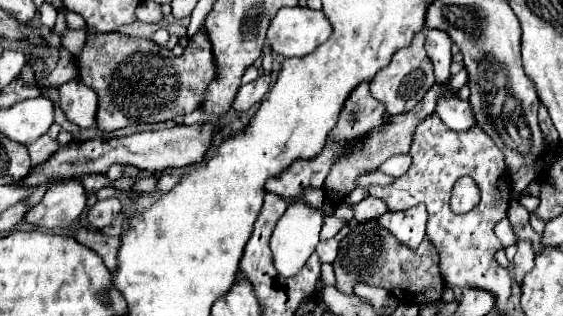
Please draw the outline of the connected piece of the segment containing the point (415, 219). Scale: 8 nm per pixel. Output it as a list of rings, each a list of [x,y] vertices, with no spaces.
[[[416,205],[414,209],[400,211],[400,213],[386,213],[376,219],[382,227],[386,227],[400,243],[408,247],[418,247],[426,233],[428,213],[424,205]]]

